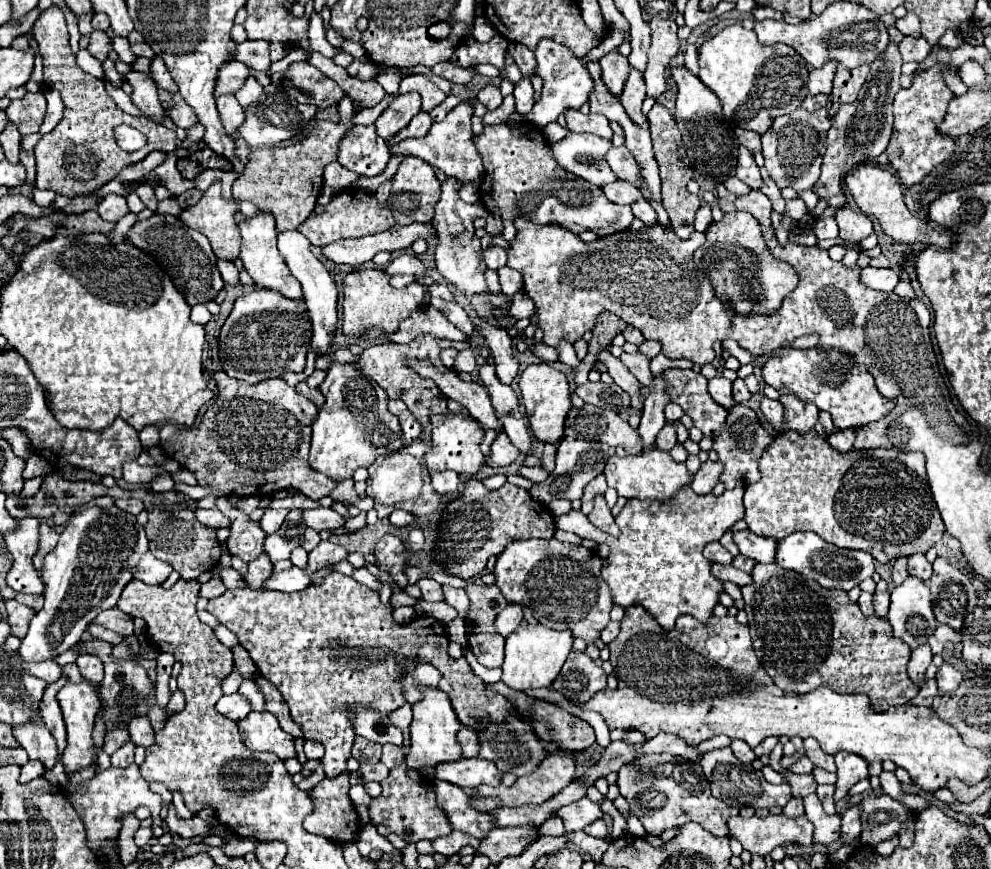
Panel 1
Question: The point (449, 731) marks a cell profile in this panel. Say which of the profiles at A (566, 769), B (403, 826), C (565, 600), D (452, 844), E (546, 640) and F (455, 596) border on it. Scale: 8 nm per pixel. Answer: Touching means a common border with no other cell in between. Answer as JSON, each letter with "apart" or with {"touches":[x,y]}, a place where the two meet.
{"A":"apart","B":{"touches":[409,767]},"C":"apart","D":"apart","E":"apart","F":"apart"}

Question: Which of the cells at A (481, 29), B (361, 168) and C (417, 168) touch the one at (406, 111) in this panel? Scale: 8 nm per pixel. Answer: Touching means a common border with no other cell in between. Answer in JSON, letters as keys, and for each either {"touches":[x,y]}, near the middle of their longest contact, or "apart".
{"A":"apart","B":{"touches":[378,134]},"C":"apart"}

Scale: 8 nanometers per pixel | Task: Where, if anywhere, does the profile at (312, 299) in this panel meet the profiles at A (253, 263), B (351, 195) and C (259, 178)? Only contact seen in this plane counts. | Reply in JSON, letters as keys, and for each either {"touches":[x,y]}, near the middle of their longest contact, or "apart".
{"A":{"touches":[288,268]},"B":{"touches":[305,236]},"C":{"touches":[286,229]}}

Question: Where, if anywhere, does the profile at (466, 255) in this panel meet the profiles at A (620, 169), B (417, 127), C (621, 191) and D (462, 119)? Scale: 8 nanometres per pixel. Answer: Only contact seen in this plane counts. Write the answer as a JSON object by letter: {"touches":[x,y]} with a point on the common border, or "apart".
{"A":"apart","B":"apart","C":"apart","D":{"touches":[455,178]}}

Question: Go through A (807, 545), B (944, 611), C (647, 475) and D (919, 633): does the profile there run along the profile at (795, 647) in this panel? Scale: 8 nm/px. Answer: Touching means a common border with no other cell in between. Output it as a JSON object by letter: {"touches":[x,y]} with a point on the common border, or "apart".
{"A":{"touches":[810,578]},"B":"apart","C":"apart","D":{"touches":[897,636]}}

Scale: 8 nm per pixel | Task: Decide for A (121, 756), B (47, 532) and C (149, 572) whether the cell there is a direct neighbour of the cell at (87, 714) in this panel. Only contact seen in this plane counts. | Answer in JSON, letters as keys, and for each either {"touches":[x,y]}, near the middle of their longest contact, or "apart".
{"A":"apart","B":"apart","C":"apart"}

